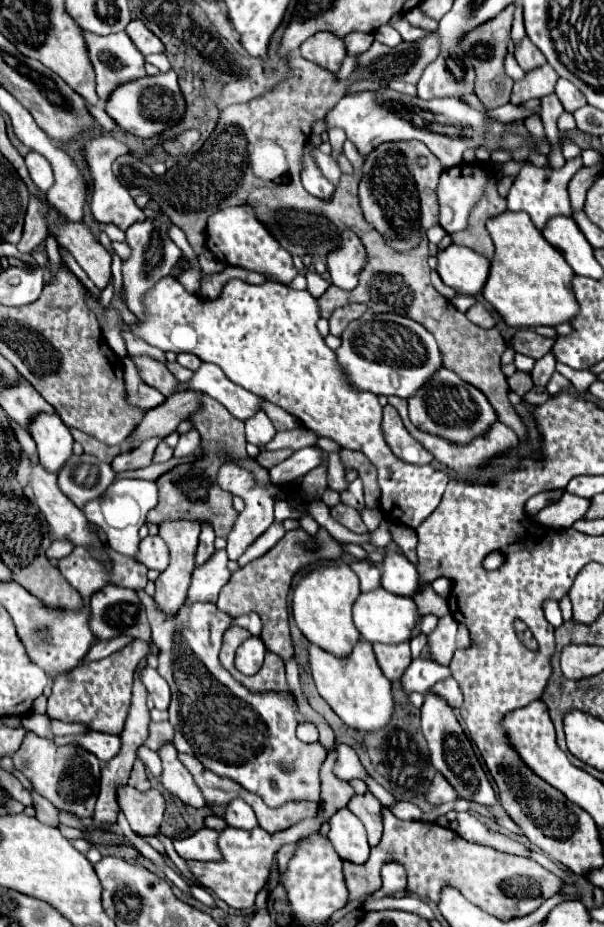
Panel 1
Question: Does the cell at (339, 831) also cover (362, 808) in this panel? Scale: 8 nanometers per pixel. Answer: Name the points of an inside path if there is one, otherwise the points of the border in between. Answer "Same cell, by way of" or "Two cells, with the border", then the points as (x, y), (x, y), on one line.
Two cells, with the border (347, 808), (364, 824), (367, 831), (367, 840), (371, 848)

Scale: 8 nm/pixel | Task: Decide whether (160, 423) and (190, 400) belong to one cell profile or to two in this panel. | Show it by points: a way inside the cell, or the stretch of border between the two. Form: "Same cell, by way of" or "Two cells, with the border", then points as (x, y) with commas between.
Same cell, by way of (176, 409)

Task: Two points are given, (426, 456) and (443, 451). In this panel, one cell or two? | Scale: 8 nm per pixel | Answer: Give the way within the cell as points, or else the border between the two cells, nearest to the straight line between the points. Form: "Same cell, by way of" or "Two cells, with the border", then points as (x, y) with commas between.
Two cells, with the border (389, 404), (395, 407), (396, 411), (400, 414), (402, 423), (408, 430), (408, 433), (430, 451), (433, 458)

